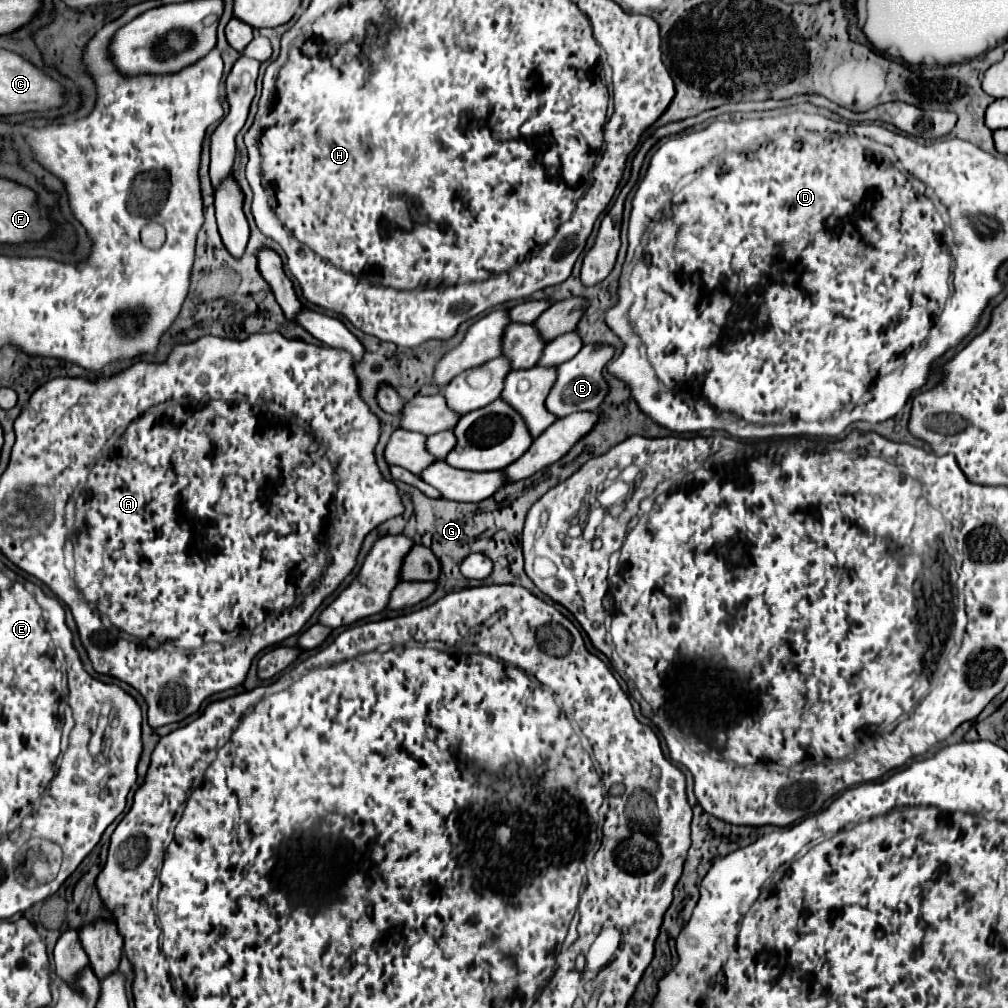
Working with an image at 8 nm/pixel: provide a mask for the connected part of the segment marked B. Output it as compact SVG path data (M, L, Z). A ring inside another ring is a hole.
M587 344L577 352L577 356L559 364L555 384L553 384L553 388L547 396L547 408L557 418L565 418L573 412L595 412L599 408L599 404L603 402L605 394L607 394L607 386L605 386L605 380L603 380L601 372L611 358L613 358L613 348L611 346Z

